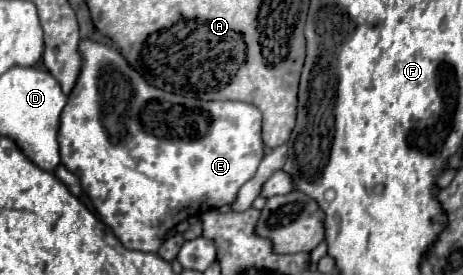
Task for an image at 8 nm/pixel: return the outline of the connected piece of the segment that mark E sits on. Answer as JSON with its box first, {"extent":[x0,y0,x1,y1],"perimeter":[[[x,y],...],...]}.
{"extent":[57,40,263,252],"perimeter":[[[81,40],[79,42],[79,54],[81,54],[81,72],[77,76],[75,88],[69,94],[69,100],[61,112],[59,120],[59,132],[57,132],[57,142],[59,142],[59,154],[61,154],[61,164],[73,172],[81,180],[83,192],[89,196],[93,208],[99,212],[101,222],[113,230],[113,234],[119,238],[119,242],[125,248],[133,250],[143,250],[143,252],[157,252],[161,246],[161,238],[165,232],[175,228],[181,220],[191,218],[195,214],[203,214],[215,208],[221,208],[225,204],[231,204],[237,198],[239,188],[253,178],[257,172],[259,162],[263,160],[263,140],[261,140],[261,112],[253,104],[245,102],[205,102],[199,98],[187,98],[179,94],[171,94],[165,90],[159,90],[151,86],[121,54],[117,46],[111,44],[101,44],[93,40]]]}

